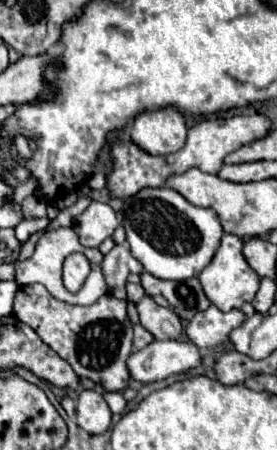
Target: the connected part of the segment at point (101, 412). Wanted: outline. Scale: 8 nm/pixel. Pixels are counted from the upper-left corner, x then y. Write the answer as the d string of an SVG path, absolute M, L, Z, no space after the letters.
M83 390L77 402L77 426L89 434L105 434L111 424L111 410L105 398L93 390Z

